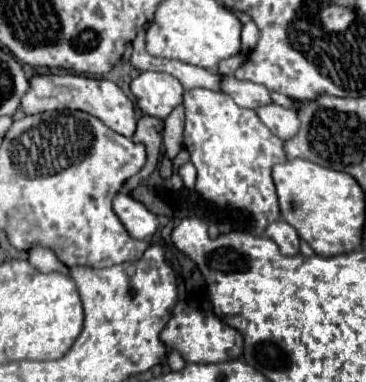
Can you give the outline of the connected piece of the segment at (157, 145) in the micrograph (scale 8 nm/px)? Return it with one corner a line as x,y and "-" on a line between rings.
143,115
139,119
139,123
137,123
137,131
133,135
133,141
145,145
145,149
147,149
147,163
145,163
145,167
135,177
131,177
131,179
127,179
123,183
121,193
131,193
157,167
159,149
161,149
161,143
163,143
163,121
161,119
155,119
155,117

